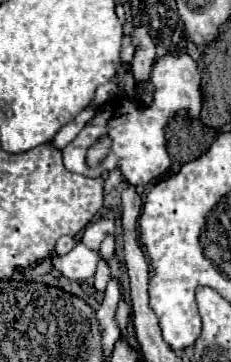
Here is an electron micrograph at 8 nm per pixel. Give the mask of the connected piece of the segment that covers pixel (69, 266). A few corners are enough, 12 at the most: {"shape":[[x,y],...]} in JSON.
{"shape":[[79,242],[51,256],[61,276],[83,282],[95,274],[97,254]]}

